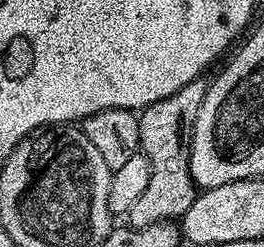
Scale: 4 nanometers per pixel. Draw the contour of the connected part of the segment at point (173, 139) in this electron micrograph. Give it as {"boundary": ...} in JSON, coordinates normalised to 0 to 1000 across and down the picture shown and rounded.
{"boundary":[[[750,312],[705,340],[705,356],[674,356],[659,389],[629,389],[629,405],[598,405],[527,449],[530,607],[568,648],[568,733],[553,745],[553,777],[523,794],[508,842],[481,858],[489,919],[557,931],[568,907],[678,891],[705,842],[735,826],[750,757],[720,696],[727,538],[750,486],[750,437],[765,437],[784,368],[788,332]]]}

